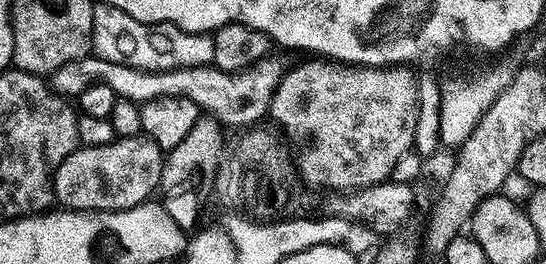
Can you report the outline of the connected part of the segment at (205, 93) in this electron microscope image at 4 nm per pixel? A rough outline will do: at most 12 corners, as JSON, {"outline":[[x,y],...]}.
{"outline":[[90,55],[51,74],[62,97],[111,87],[144,103],[182,97],[223,127],[266,120],[286,62],[136,69]]}

